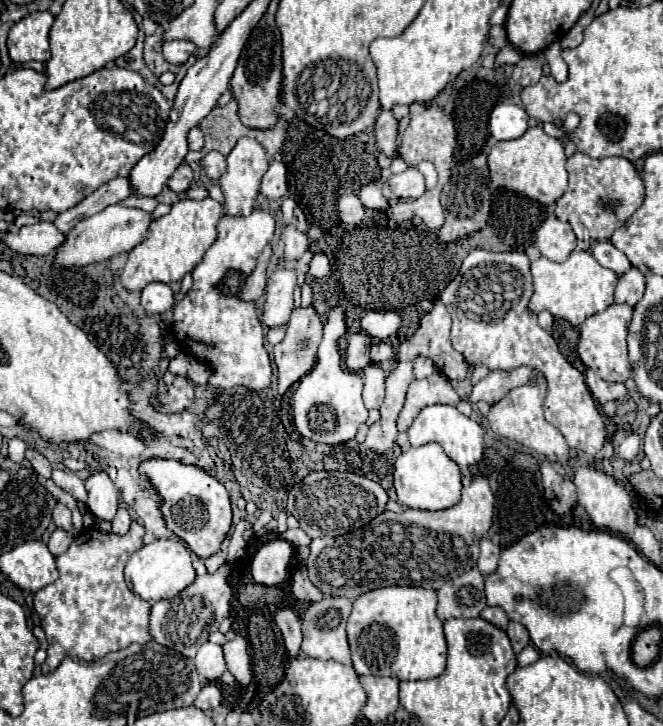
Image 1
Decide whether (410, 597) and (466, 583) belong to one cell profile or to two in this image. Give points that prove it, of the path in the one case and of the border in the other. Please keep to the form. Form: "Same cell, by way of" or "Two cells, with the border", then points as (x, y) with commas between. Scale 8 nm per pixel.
Two cells, with the border (436, 591), (436, 595), (438, 596), (436, 613), (437, 616), (442, 621), (444, 621)

